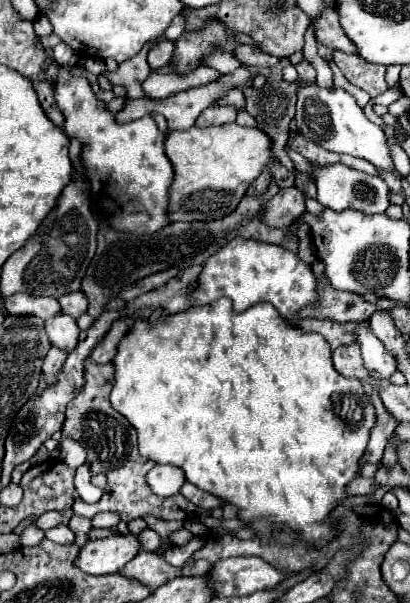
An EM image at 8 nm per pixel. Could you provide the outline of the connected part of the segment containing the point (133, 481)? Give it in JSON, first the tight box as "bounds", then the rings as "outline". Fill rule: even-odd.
{"bounds":[63,359,173,523],"outline":[[[87,359],[85,379],[87,381],[85,381],[83,391],[67,405],[63,433],[73,437],[87,449],[85,465],[89,467],[91,473],[105,473],[109,477],[109,483],[107,483],[107,489],[103,491],[101,501],[97,501],[93,505],[75,503],[73,513],[91,519],[99,511],[119,511],[119,515],[125,523],[145,517],[147,513],[155,515],[157,519],[171,519],[173,517],[171,515],[171,497],[169,499],[157,497],[145,483],[145,475],[155,463],[151,459],[145,459],[139,455],[135,429],[129,425],[129,421],[123,415],[113,411],[113,407],[109,405],[109,393],[115,383],[115,367],[111,363],[99,365],[99,363],[93,363],[91,359]]]}

